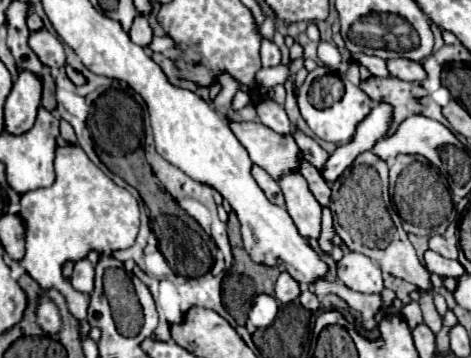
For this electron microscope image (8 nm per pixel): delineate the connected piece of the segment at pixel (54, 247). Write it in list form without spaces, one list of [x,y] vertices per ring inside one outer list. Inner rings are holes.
[[[66,144],[66,146],[56,148],[54,170],[56,170],[56,180],[54,180],[52,186],[42,188],[42,190],[34,190],[30,194],[24,194],[22,200],[20,200],[20,204],[22,204],[20,216],[26,222],[26,256],[20,260],[20,264],[42,288],[60,290],[64,294],[64,298],[68,302],[68,308],[70,308],[74,318],[86,320],[90,298],[86,294],[76,292],[70,286],[70,282],[62,276],[62,264],[66,260],[76,262],[80,258],[86,258],[86,254],[90,250],[112,254],[114,250],[130,248],[134,244],[134,240],[136,240],[138,226],[140,226],[138,202],[128,190],[124,190],[118,184],[114,184],[94,162],[90,162],[86,152],[76,144]]]

